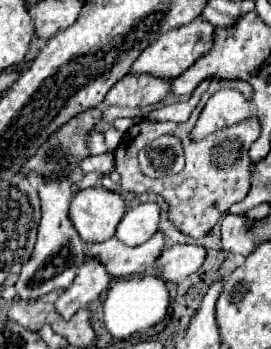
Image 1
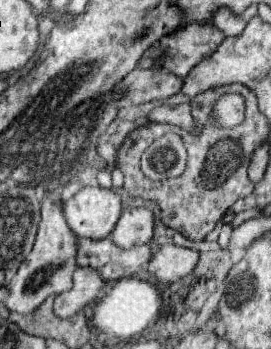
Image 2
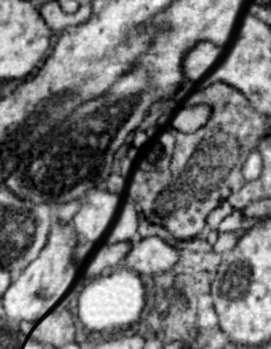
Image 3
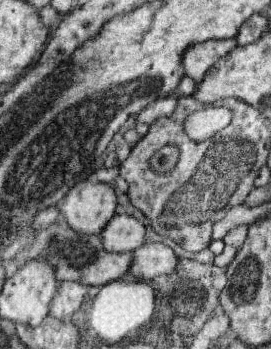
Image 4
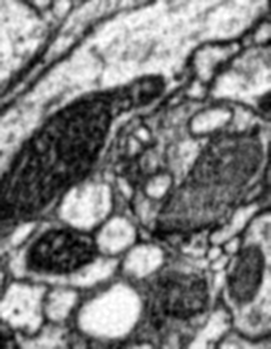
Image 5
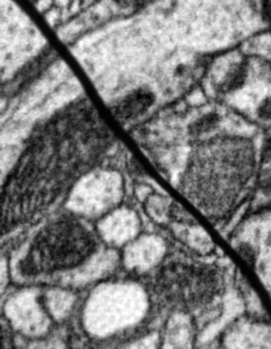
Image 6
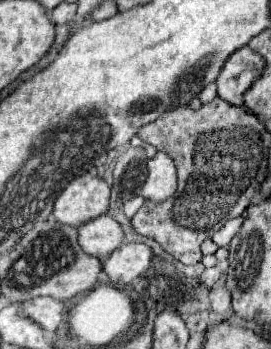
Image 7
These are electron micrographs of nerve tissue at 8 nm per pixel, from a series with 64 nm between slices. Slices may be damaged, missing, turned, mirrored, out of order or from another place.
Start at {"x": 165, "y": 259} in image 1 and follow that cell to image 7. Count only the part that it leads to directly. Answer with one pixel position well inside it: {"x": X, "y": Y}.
{"x": 128, "y": 263}

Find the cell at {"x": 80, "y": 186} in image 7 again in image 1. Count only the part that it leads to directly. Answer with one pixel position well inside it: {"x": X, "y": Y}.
{"x": 96, "y": 213}

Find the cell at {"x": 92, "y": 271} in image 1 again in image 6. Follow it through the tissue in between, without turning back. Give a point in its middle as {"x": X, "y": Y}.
{"x": 61, "y": 304}

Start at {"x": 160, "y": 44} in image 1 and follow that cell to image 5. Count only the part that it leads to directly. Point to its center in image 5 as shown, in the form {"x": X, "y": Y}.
{"x": 209, "y": 60}

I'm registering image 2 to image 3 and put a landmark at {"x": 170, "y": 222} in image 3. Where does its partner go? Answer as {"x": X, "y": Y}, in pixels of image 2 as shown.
{"x": 180, "y": 229}

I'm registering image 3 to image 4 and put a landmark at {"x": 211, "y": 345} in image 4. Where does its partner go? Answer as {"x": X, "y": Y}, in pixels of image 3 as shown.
{"x": 202, "y": 339}

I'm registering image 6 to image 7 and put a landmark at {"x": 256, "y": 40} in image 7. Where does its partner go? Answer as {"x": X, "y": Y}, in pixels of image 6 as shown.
{"x": 250, "y": 45}

